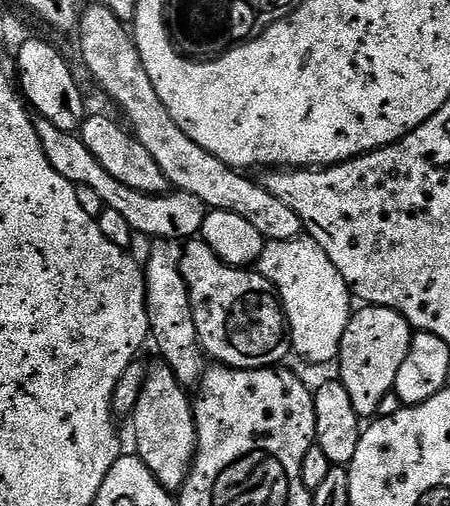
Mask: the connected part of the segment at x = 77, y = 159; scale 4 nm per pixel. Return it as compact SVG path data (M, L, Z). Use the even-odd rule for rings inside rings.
M33 116L34 131L38 131L38 139L42 143L42 151L46 151L46 159L50 159L50 167L62 175L62 179L69 181L71 185L90 187L101 197L104 208L118 211L130 223L133 234L140 233L147 239L157 241L187 242L195 238L200 232L206 215L210 212L202 199L194 199L194 195L186 195L179 191L169 192L167 195L155 197L142 191L134 191L134 187L126 187L126 183L118 183L114 175L109 175L102 168L102 163L86 151L86 143L82 143L79 135L73 135L62 131L62 127L54 127L45 117Z

